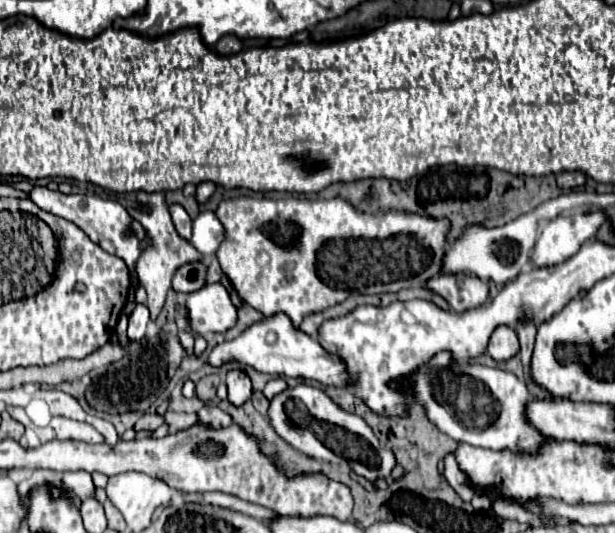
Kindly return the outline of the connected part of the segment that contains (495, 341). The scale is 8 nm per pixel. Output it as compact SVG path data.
M498 327L494 329L490 343L488 343L488 355L494 361L508 361L520 351L518 347L518 337L512 327Z

